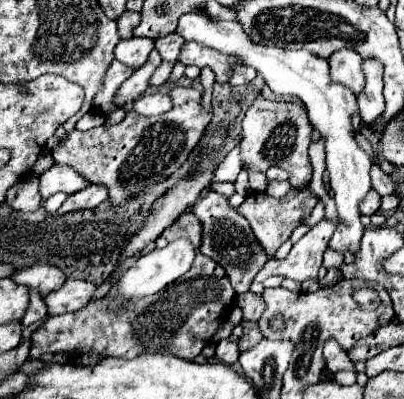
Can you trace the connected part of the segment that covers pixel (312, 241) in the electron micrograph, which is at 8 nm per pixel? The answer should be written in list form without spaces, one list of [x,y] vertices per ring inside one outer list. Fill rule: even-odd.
[[[323,218],[319,224],[315,224],[299,242],[293,244],[291,252],[283,260],[269,260],[259,274],[255,276],[257,282],[267,280],[269,276],[285,276],[297,282],[317,278],[317,270],[321,268],[323,252],[327,250],[327,242],[335,230],[335,222]]]

